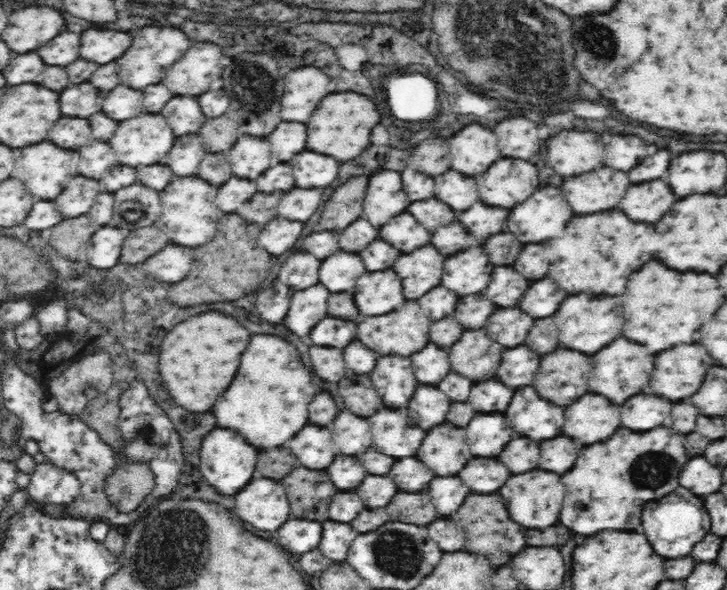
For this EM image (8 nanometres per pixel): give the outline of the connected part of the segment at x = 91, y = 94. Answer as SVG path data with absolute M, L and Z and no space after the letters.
M88 82L60 92L60 108L64 116L90 118L92 114L102 110L102 102L104 102L102 94Z

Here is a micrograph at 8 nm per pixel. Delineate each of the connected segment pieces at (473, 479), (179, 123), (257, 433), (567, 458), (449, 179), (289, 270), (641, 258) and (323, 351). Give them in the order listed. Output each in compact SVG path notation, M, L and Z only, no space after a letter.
M472 458L464 470L460 470L460 478L464 484L480 494L492 494L504 482L508 482L508 468L500 460L490 460L490 458Z
M174 96L162 108L162 116L168 120L176 136L198 132L200 126L206 122L206 116L202 114L196 98L190 96Z
M254 334L250 338L246 352L242 354L242 364L238 368L234 382L214 404L214 416L218 420L218 426L238 430L252 446L274 448L274 446L282 446L286 440L294 438L296 432L300 432L308 424L308 404L312 402L314 394L316 394L316 386L312 382L312 374L302 364L300 352L290 342L286 342L278 336Z
M566 436L546 440L546 442L540 444L540 464L538 464L538 468L564 474L574 466L580 448L582 448L582 444L578 444L576 440L566 438Z
M448 170L442 176L436 176L436 198L446 202L452 210L468 210L478 202L478 190L474 178L468 178L456 170Z
M294 254L282 264L278 280L291 289L304 290L318 284L318 268L320 262L312 254Z
M608 210L590 216L576 216L564 228L560 238L548 240L552 250L558 254L558 262L554 262L548 270L548 278L552 278L560 288L570 294L578 292L594 292L594 294L622 294L626 290L628 276L640 270L642 264L654 258L660 250L660 236L654 226L644 222L632 222L620 210Z
M312 346L310 348L310 364L312 364L314 372L328 382L338 382L340 378L346 376L346 366L342 362L340 348Z

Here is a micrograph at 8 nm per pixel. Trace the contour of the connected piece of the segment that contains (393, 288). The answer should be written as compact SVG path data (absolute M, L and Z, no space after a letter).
M394 270L368 272L358 278L354 300L364 316L382 316L404 304L400 278Z

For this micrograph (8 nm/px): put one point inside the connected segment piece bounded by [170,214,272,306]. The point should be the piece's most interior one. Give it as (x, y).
(232, 263)

